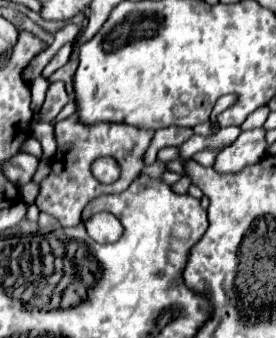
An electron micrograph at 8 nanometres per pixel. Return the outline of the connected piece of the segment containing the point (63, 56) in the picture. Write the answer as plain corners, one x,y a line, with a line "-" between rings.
68,44
68,46
64,46
52,60
50,60
50,64
42,70
42,76
44,78
50,78
58,68
62,68
66,62
68,62
68,58
70,58
70,52
72,52
72,46

